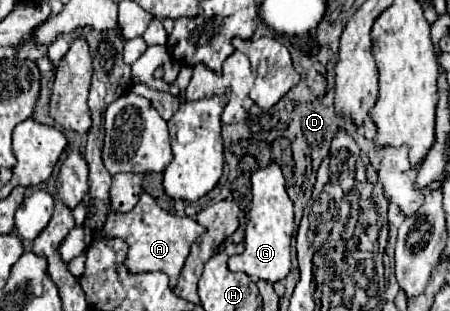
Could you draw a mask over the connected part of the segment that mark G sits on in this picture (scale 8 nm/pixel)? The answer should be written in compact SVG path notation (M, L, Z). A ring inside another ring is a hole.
M269 163L263 169L257 169L251 175L251 211L249 211L249 223L245 227L245 251L243 255L233 255L229 259L231 271L247 273L253 281L281 281L291 271L291 255L289 245L291 237L295 233L293 223L293 203L285 191L285 179L277 163Z

